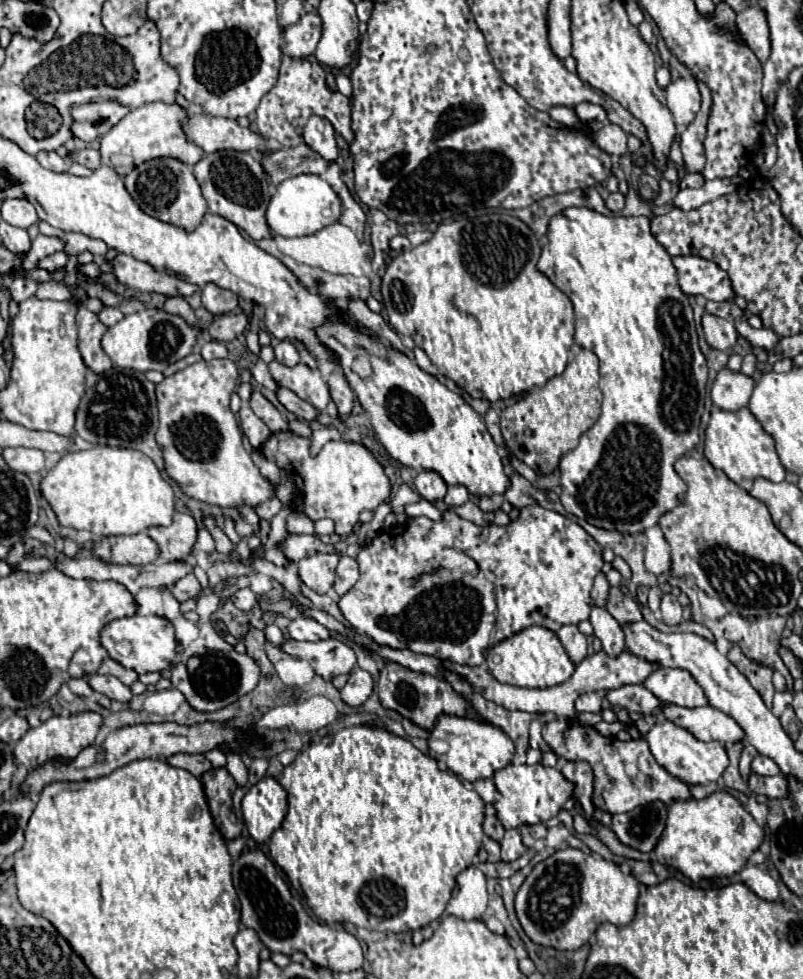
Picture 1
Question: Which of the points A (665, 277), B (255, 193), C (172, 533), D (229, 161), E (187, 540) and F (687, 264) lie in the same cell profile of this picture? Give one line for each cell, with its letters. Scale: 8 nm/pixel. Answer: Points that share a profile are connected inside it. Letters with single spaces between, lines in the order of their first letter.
A
B D
C E
F

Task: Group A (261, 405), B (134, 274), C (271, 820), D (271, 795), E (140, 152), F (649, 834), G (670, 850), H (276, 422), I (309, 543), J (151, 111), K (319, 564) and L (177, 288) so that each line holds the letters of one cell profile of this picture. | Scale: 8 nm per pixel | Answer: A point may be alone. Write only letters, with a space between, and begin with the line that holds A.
A H
B L
C D
E J
F
G
I
K

